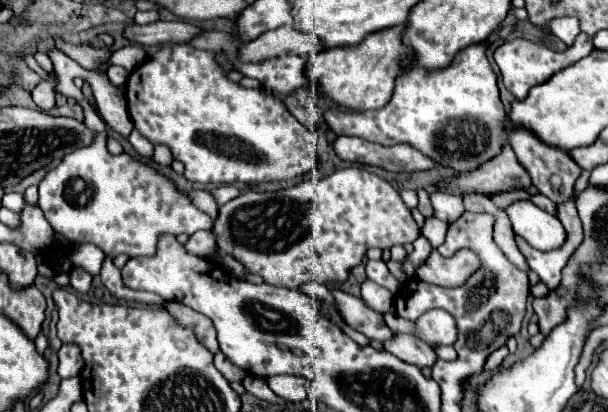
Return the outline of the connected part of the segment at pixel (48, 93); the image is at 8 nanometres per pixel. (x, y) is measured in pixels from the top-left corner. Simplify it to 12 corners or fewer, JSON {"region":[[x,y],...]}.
{"region":[[44,80],[32,90],[38,108],[54,108],[54,80]]}

